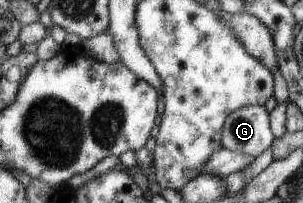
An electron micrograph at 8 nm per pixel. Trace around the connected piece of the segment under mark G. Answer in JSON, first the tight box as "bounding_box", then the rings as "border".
{"bounding_box":[221,105,273,157],"border":[[[262,105],[240,107],[224,119],[221,145],[226,150],[255,157],[270,147],[273,138],[268,112]]]}

